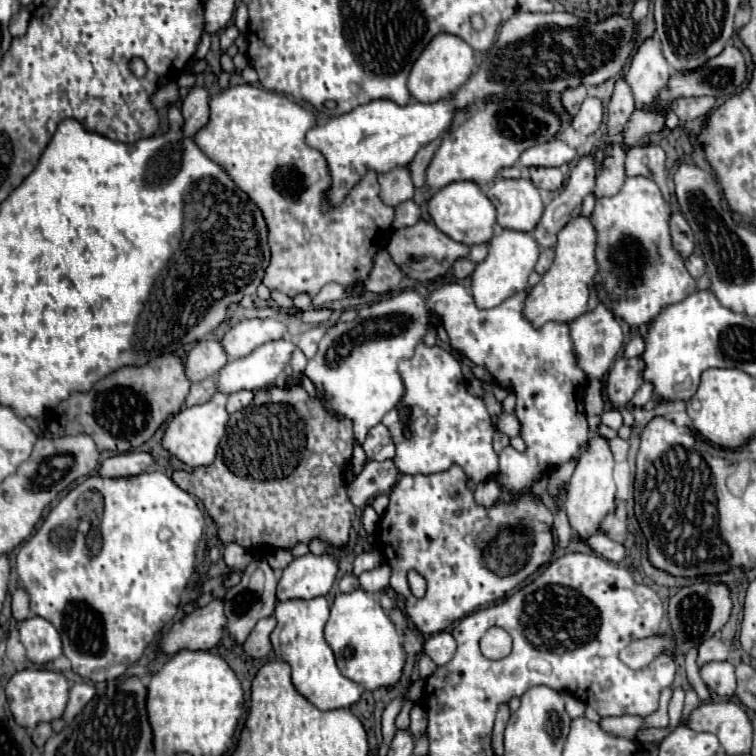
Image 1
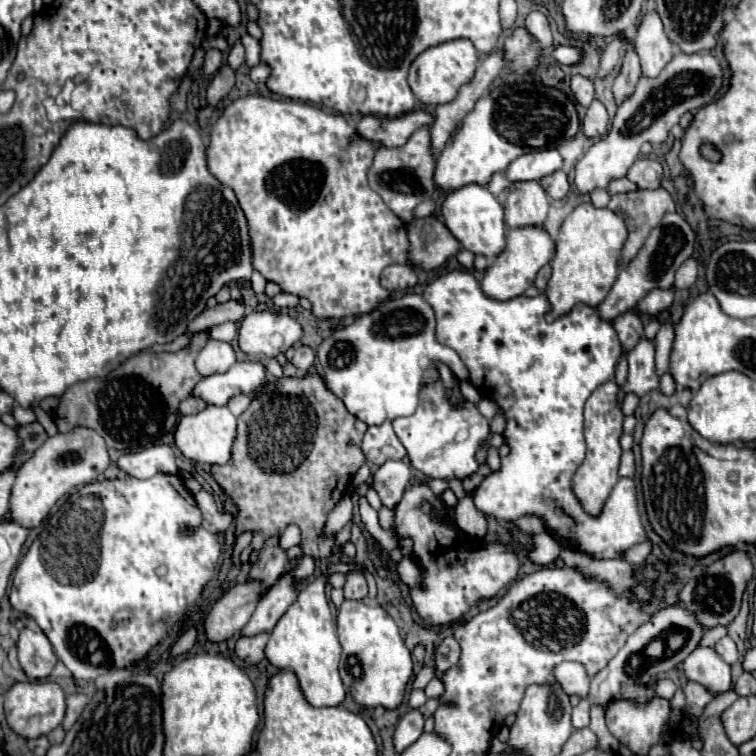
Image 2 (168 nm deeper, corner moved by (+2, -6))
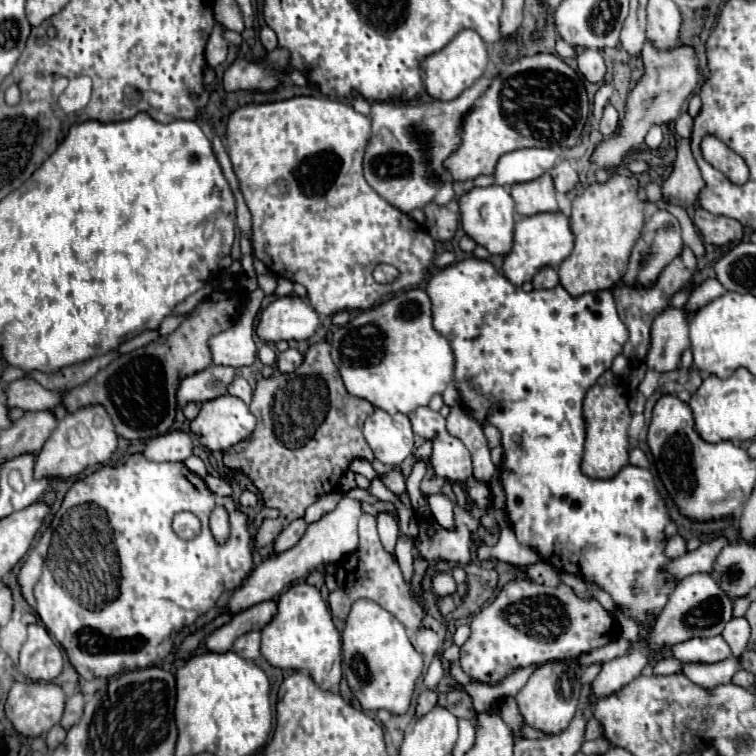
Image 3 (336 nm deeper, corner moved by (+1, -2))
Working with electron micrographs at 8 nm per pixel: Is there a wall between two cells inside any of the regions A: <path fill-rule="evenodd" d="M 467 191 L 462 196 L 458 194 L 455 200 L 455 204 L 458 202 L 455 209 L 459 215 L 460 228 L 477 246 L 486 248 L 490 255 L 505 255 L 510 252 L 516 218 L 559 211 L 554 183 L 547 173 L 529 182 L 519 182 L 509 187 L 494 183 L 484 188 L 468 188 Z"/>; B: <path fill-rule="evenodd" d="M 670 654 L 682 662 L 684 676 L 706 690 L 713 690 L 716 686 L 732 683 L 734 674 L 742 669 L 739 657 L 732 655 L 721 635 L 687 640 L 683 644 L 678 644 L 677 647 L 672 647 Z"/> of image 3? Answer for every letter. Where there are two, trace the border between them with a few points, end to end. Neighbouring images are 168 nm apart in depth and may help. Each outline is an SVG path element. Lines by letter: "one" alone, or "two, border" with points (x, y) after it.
A: two, border (509, 187), (508, 191), (514, 202), (514, 214), (516, 217)
B: two, border (733, 655), (716, 663), (682, 664)

